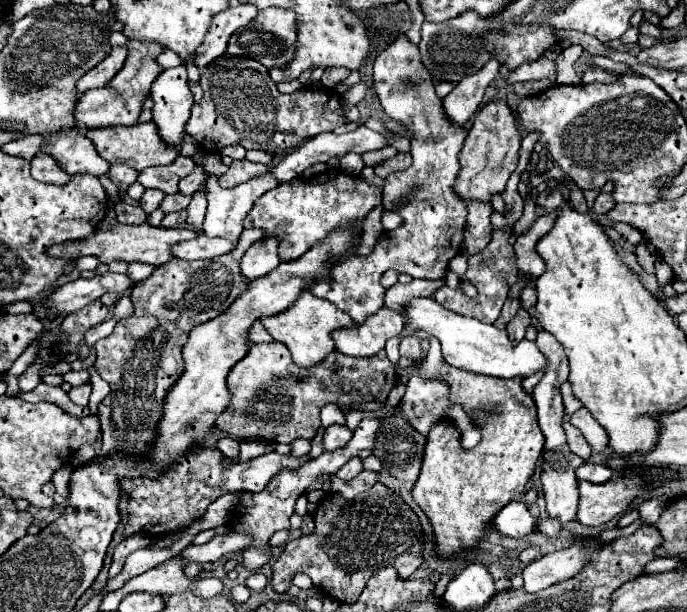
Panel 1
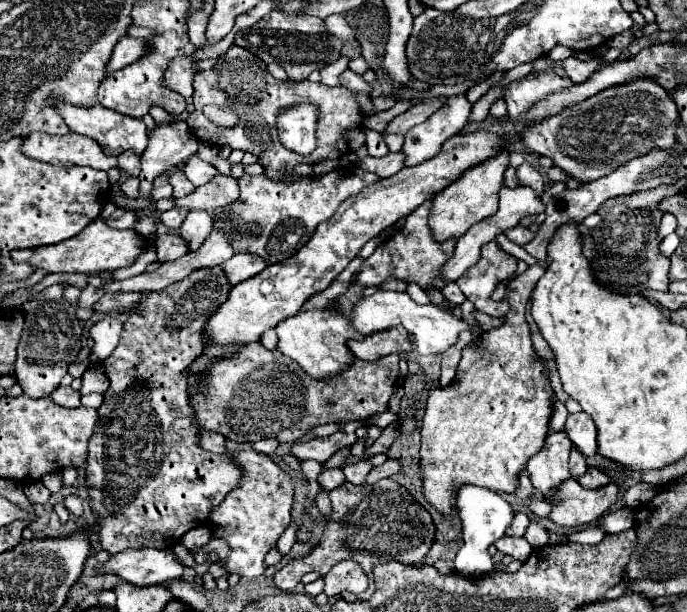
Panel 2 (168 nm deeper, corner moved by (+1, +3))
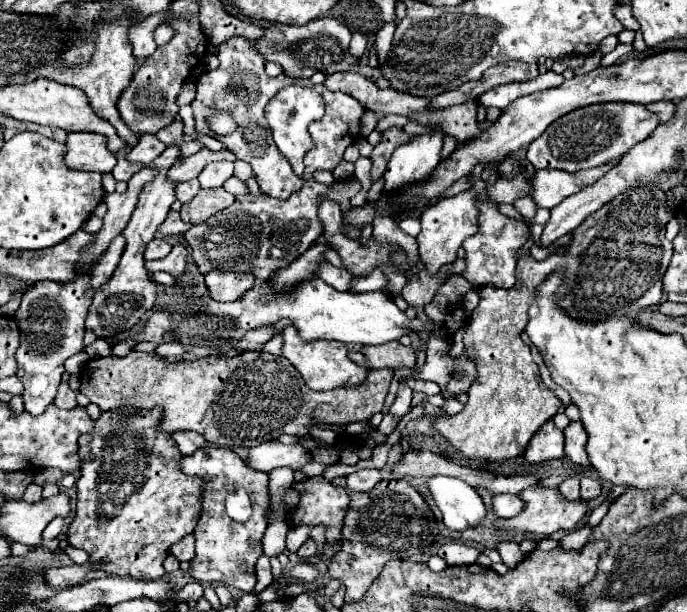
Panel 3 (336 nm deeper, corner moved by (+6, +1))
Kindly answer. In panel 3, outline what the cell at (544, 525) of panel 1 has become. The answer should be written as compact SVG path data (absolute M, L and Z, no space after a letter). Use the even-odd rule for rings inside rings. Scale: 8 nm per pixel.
M494 495L492 497L492 509L498 517L514 517L520 513L522 499L518 495Z

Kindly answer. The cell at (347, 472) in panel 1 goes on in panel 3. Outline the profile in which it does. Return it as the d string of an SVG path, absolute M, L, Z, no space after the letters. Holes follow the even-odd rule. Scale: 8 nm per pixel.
M360 469L346 477L350 491L370 491L380 481L382 481L382 473L378 469Z

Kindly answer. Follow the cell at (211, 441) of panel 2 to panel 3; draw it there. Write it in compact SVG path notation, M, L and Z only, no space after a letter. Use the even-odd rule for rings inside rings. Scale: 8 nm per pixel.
M176 431L176 433L172 433L172 439L176 441L182 455L192 455L196 449L206 445L206 439L192 431Z

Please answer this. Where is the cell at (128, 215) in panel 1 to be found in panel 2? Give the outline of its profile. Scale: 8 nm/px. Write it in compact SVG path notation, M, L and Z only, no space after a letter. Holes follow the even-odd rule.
M117 207L117 209L113 211L113 215L107 219L107 223L111 223L111 227L125 229L125 227L133 227L137 219L139 219L139 215L137 215L135 211L129 211L129 209Z

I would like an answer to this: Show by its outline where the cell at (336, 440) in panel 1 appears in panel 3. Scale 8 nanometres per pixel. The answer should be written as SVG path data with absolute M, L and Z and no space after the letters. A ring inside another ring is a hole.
M268 441L258 447L250 447L248 459L246 459L248 467L264 473L270 473L272 469L278 469L278 467L292 467L296 471L310 461L312 459L308 449L304 449L300 443L282 445L278 441Z

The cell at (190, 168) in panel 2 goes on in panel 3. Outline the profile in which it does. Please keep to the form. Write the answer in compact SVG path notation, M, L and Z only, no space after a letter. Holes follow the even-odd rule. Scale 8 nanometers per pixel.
M218 161L218 163L210 163L208 167L204 167L198 179L200 179L202 189L214 189L214 187L222 187L224 181L232 177L232 173L234 173L234 163Z

